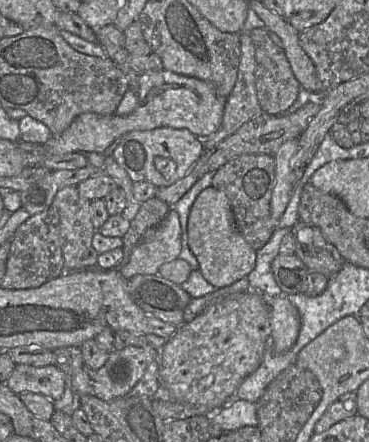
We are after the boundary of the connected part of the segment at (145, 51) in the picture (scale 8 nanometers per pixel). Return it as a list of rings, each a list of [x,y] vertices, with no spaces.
[[[138,20],[127,27],[123,34],[129,54],[129,64],[136,73],[141,74],[164,69],[160,56],[146,42]]]

